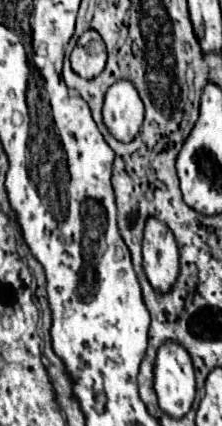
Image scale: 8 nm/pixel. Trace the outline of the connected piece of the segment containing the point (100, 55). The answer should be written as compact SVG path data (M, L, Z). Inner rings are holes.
M88 29L80 35L72 55L70 63L76 75L82 79L94 79L96 75L102 73L106 65L106 45L102 43L102 37L94 31Z

